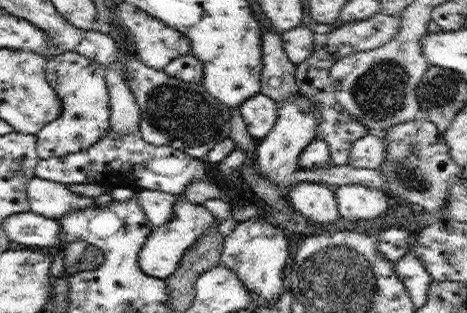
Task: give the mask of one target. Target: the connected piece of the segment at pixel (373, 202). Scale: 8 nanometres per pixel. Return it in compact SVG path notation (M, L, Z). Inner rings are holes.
M363 184L339 185L334 190L338 204L339 214L349 220L367 220L382 216L394 208L391 202L387 202L388 195L383 189L375 189Z

